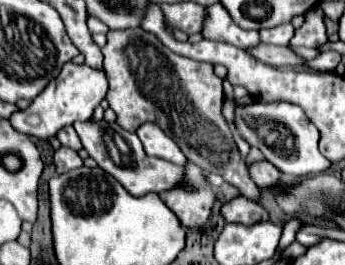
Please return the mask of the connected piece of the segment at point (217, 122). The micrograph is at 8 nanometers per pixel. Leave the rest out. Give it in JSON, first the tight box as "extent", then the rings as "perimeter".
{"extent":[101,27,261,203],"perimeter":[[[139,27],[109,31],[107,45],[101,51],[105,55],[103,69],[109,81],[105,99],[117,115],[117,125],[133,133],[147,121],[161,125],[191,163],[203,171],[221,175],[239,189],[241,197],[261,203],[261,191],[253,185],[247,163],[241,159],[233,135],[221,117],[225,97],[213,65],[197,63],[169,51],[153,33]]]}

